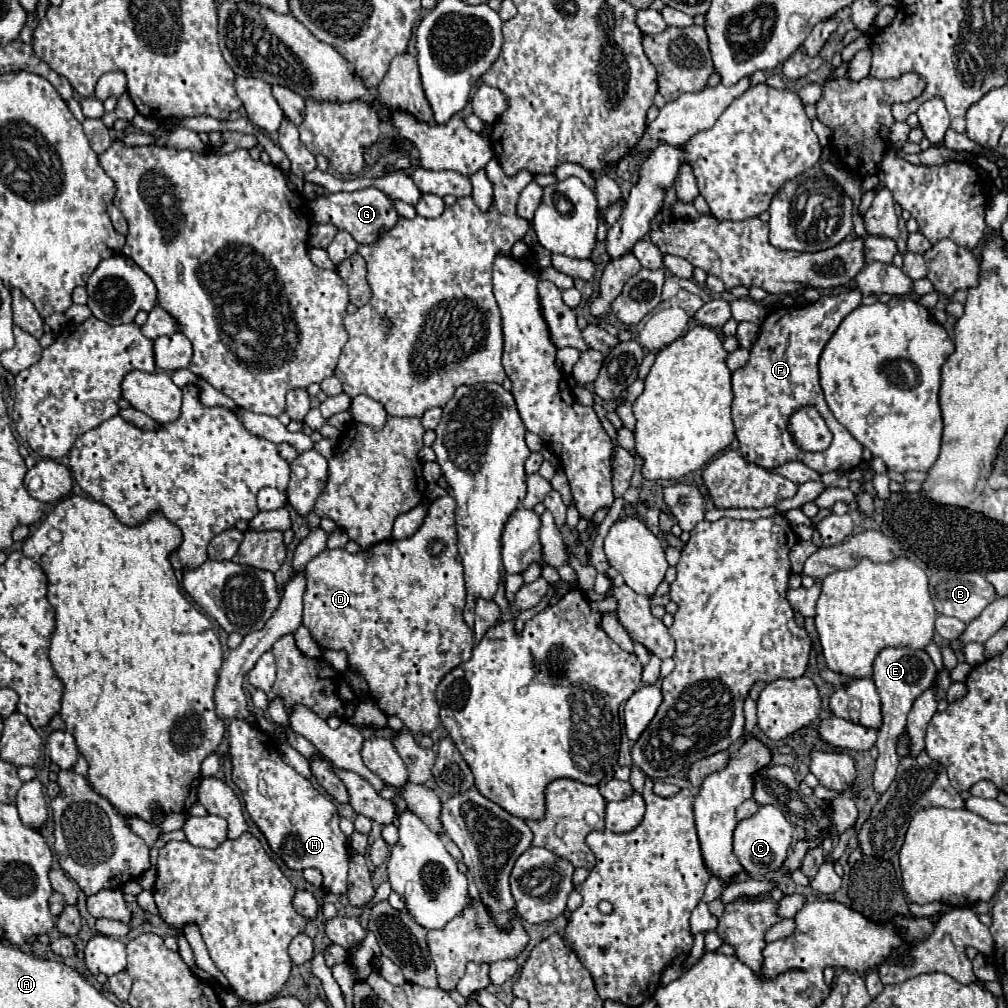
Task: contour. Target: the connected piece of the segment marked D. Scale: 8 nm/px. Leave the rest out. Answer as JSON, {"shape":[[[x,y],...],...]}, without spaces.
{"shape":[[[441,496],[437,498],[431,506],[429,512],[421,524],[421,528],[405,540],[383,540],[379,544],[373,544],[367,550],[359,550],[357,554],[349,554],[345,548],[337,550],[323,550],[319,556],[315,556],[307,568],[305,568],[305,580],[307,580],[307,590],[303,596],[303,626],[311,632],[313,640],[327,650],[345,650],[347,652],[347,662],[353,672],[359,672],[359,676],[367,682],[371,700],[383,710],[387,716],[397,716],[405,724],[407,730],[419,732],[419,734],[429,734],[439,726],[439,704],[435,700],[435,690],[437,684],[443,680],[447,672],[451,672],[455,666],[467,662],[471,658],[473,650],[473,630],[465,624],[463,620],[463,608],[465,608],[465,580],[463,580],[463,566],[461,558],[457,552],[457,530],[455,530],[455,500],[451,496]]]}

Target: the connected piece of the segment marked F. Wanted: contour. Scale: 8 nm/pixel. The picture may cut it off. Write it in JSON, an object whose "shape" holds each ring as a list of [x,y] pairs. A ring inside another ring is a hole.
{"shape":[[[851,290],[839,296],[821,296],[813,304],[779,308],[767,316],[761,326],[757,342],[749,350],[749,360],[743,368],[731,374],[733,406],[731,418],[739,440],[741,456],[763,468],[777,468],[781,464],[799,460],[811,470],[825,474],[833,470],[847,472],[863,462],[863,446],[841,426],[829,412],[819,386],[819,356],[841,324],[841,320],[861,304],[861,292]],[[805,406],[817,408],[833,434],[833,442],[825,452],[803,452],[791,432],[787,432],[789,416]]]}

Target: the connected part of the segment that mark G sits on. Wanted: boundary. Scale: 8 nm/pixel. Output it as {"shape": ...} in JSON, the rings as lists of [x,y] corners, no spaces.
{"shape":[[[373,186],[357,192],[337,192],[317,198],[309,203],[308,214],[313,223],[327,222],[341,230],[347,230],[357,240],[357,244],[375,244],[381,238],[381,234],[391,230],[399,220],[393,198],[389,198],[385,192]]]}

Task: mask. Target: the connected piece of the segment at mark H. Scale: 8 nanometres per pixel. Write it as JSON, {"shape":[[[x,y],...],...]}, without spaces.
{"shape":[[[233,720],[229,724],[229,752],[233,762],[233,782],[239,786],[245,798],[245,808],[265,834],[271,850],[293,870],[317,868],[323,874],[323,888],[335,896],[343,896],[347,890],[349,850],[347,838],[339,828],[335,804],[315,790],[305,776],[281,760],[273,738],[245,720]]]}

